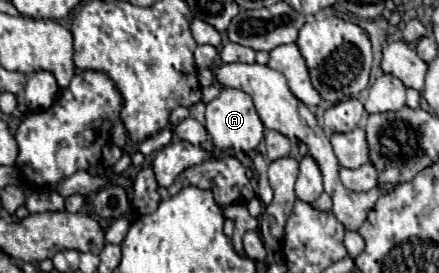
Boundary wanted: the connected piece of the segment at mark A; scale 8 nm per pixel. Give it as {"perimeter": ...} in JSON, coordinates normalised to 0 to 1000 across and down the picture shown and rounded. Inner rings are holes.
{"perimeter":[[[506,322],[501,352],[483,374],[474,374],[474,388],[469,388],[469,476],[483,505],[483,520],[506,549],[569,557],[569,549],[583,549],[601,505],[601,454],[579,396],[574,352],[565,352],[551,330],[533,330],[533,322]]]}

